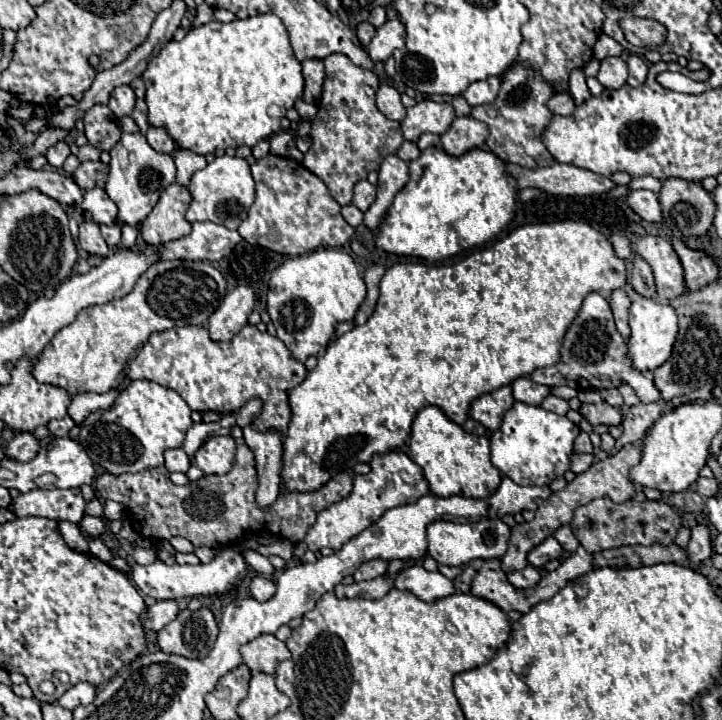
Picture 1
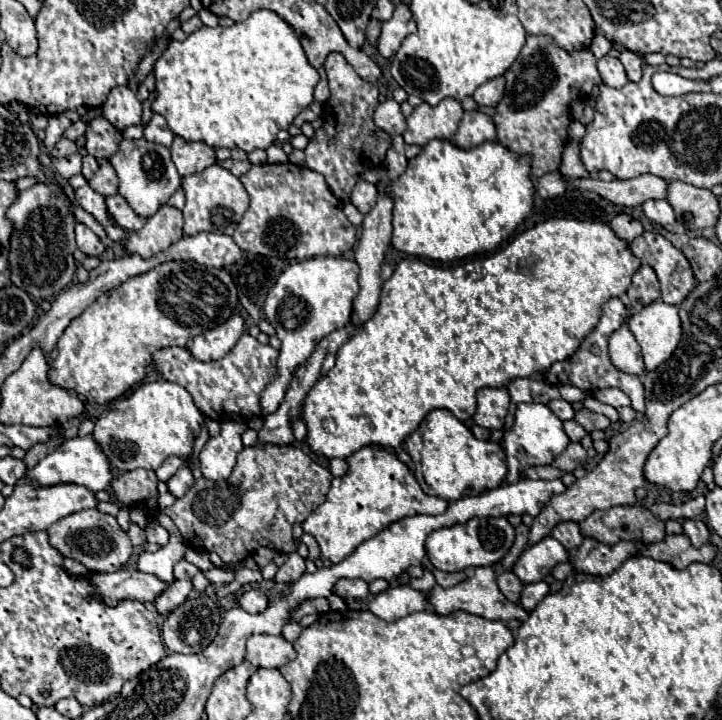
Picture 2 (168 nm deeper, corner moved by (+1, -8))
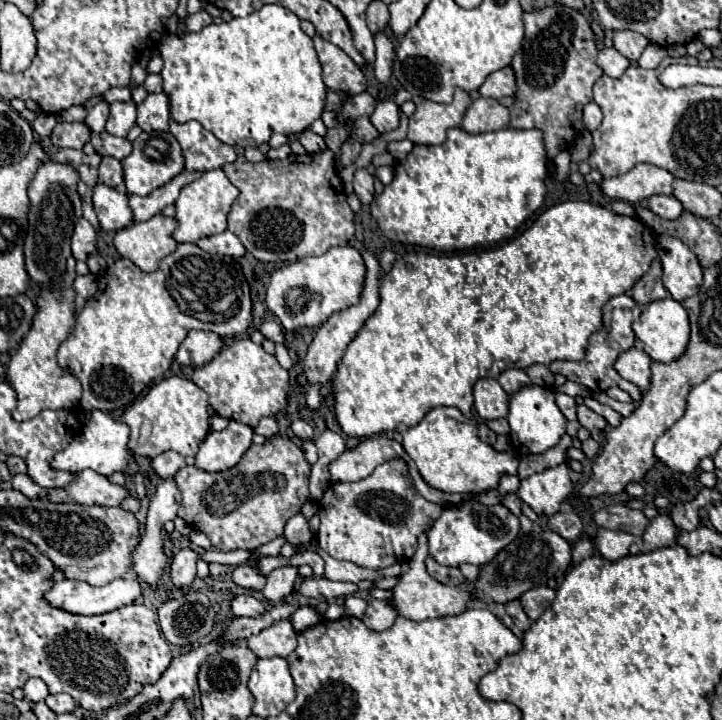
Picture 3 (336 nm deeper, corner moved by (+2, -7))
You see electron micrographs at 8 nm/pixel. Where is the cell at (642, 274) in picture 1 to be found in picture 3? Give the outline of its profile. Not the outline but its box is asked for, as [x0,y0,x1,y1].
[632,261,668,305]

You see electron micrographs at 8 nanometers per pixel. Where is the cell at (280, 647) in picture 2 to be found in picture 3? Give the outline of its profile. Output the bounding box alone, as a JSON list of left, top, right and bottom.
[248,619,296,657]

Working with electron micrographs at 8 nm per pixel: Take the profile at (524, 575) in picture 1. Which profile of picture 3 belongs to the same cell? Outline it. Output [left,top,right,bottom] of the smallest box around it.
[520,587,556,621]

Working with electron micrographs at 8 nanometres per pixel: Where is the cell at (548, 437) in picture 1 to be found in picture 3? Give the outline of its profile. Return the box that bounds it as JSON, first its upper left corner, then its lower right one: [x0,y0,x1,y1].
[510,385,566,453]

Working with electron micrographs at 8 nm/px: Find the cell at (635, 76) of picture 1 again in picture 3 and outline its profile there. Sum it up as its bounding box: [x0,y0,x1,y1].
[614,29,648,63]

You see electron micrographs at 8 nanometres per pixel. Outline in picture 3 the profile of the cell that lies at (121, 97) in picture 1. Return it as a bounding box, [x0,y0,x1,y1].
[106,103,136,137]

